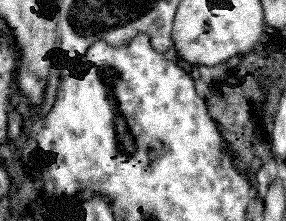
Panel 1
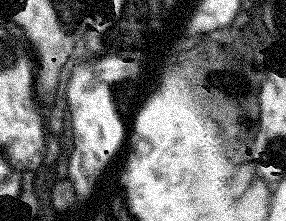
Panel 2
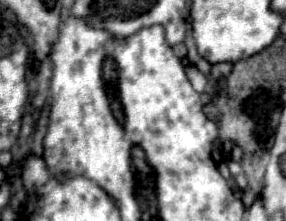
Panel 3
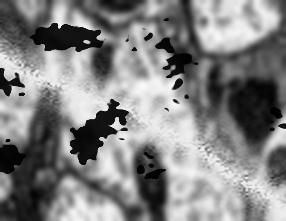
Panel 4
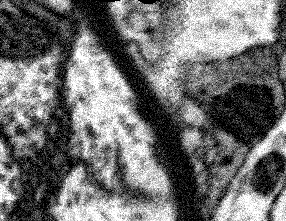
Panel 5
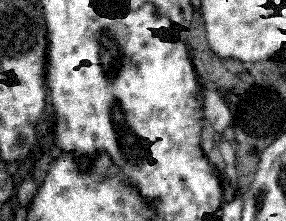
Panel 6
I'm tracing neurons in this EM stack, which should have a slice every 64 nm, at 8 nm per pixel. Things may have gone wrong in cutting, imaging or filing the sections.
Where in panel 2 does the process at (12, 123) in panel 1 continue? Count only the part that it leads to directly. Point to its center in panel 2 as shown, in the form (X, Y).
(53, 144)

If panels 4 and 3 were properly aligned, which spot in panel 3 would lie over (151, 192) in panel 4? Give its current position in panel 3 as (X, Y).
(144, 188)

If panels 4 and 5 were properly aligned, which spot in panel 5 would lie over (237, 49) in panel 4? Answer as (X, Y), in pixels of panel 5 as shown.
(221, 54)

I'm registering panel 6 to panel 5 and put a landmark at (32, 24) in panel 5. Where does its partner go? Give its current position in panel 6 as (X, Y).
(16, 22)

